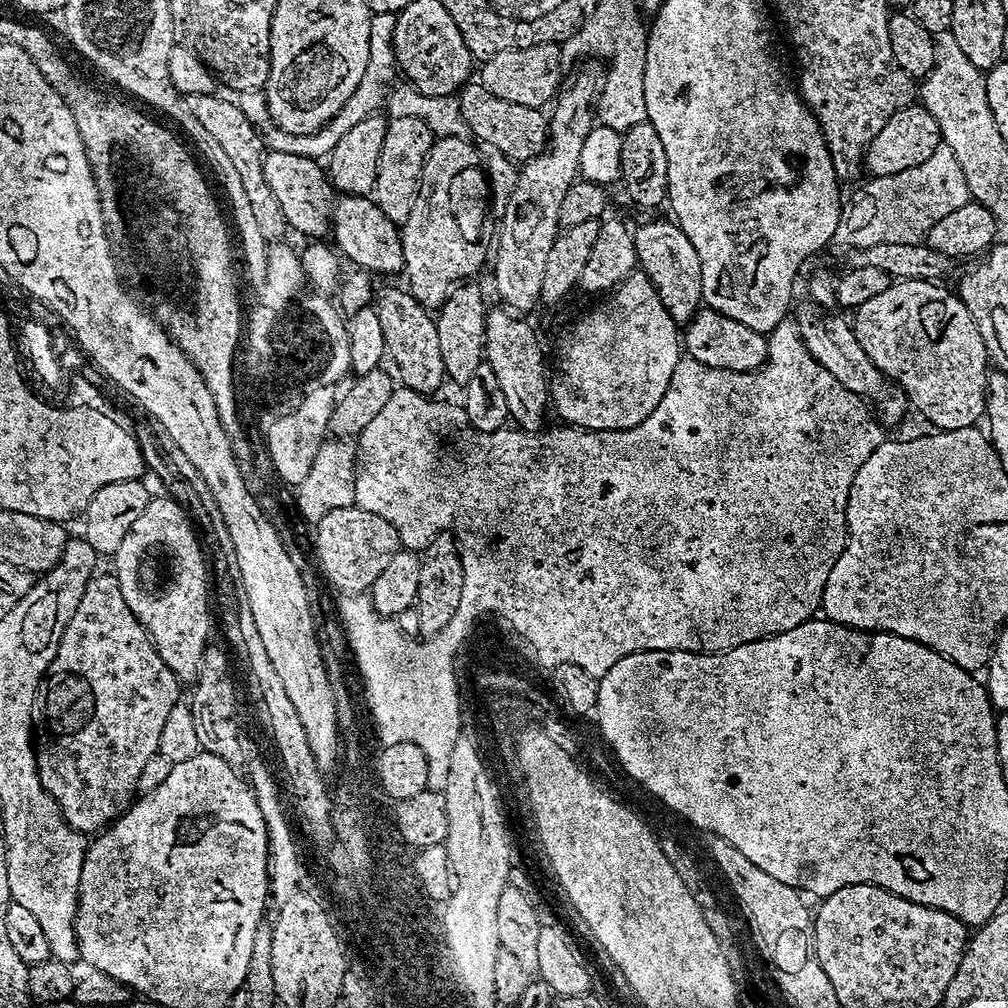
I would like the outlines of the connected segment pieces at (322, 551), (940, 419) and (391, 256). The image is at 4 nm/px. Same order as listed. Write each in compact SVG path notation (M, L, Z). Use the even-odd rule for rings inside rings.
M355 506L332 510L314 524L314 530L315 563L323 579L327 583L329 580L340 594L367 593L374 578L378 578L378 574L382 574L384 567L390 563L390 558L402 551L398 530L394 530L394 526L386 522L386 518L378 518L378 514L370 514L370 510L362 510Z
M897 280L892 282L888 289L883 290L882 294L875 295L874 298L867 299L862 305L854 309L856 320L851 321L854 334L858 338L858 343L862 346L862 350L866 350L866 358L870 358L870 362L874 362L874 366L878 366L878 370L882 370L882 374L889 381L896 383L895 387L904 393L909 405L913 409L917 408L926 419L932 423L931 427L936 430L958 430L959 428L971 428L981 423L982 417L986 412L988 402L988 374L990 371L990 361L988 351L982 342L982 334L978 334L978 326L974 322L974 318L970 318L970 310L966 310L966 306L960 301L959 295L955 291L952 292L940 282L930 280Z
M269 151L263 162L263 173L289 229L301 232L306 238L324 238L332 224L335 247L345 261L369 274L376 272L403 273L404 255L400 241L400 228L382 210L375 199L368 196L351 196L343 193L336 196L335 188L323 165L313 157L294 152Z

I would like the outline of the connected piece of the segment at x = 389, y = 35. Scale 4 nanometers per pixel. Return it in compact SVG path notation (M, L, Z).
M378 12L373 15L370 22L370 62L366 62L366 74L362 74L362 82L358 82L358 90L350 94L350 102L338 110L338 114L329 124L323 124L317 132L302 135L298 138L300 144L316 144L315 155L320 158L327 157L338 146L342 134L347 134L353 126L358 126L362 118L377 115L386 109L389 117L405 116L406 118L421 118L430 126L435 137L465 137L469 131L465 120L462 118L460 101L456 96L427 96L417 88L412 87L403 75L398 71L396 55L392 39L394 38L394 26L396 25L396 13Z

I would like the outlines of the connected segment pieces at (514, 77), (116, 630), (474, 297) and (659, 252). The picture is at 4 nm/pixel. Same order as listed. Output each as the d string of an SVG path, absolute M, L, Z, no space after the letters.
M560 44L511 48L483 61L478 68L478 80L486 90L490 90L490 94L498 94L498 98L506 98L506 102L518 102L518 106L543 109L544 103L548 99L549 103L561 91L560 64L562 65Z
M93 575L92 581L86 586L86 591L82 593L82 602L78 602L78 610L74 610L74 618L70 618L70 622L58 642L58 654L54 654L54 662L50 662L48 675L41 683L34 712L34 747L40 784L50 794L50 798L54 798L54 802L60 808L60 813L64 816L64 821L76 832L85 834L103 832L108 825L114 824L116 819L123 816L132 807L138 796L138 778L142 774L146 762L150 762L150 758L154 758L159 753L158 740L162 738L162 726L165 725L170 710L174 710L174 706L181 703L182 700L182 696L180 696L182 685L179 678L159 657L158 650L152 644L142 622L134 616L125 599L122 598L122 590L119 589L115 575L100 575Z
M461 282L453 288L446 302L435 313L438 326L438 343L442 353L445 377L456 386L470 382L479 364L485 363L484 343L486 338L486 318L489 305L484 304L484 292L476 282Z
M648 220L640 229L635 229L636 263L639 271L645 272L650 278L654 290L658 290L658 298L662 298L662 306L666 306L666 314L674 318L677 326L687 326L702 307L702 262L698 262L698 250L694 250L694 242L690 242L679 224L668 220Z

